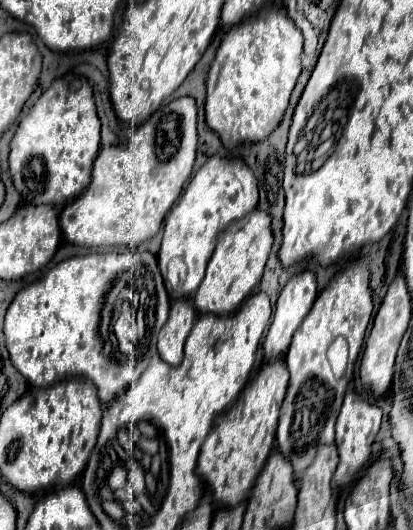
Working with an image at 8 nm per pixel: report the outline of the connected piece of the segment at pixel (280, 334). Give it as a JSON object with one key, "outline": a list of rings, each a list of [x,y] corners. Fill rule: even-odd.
{"outline":[[[313,272],[295,274],[285,284],[285,288],[277,298],[273,322],[263,342],[265,360],[281,358],[287,352],[291,344],[291,336],[299,328],[307,312],[311,310],[315,296],[317,296],[317,282]]]}

